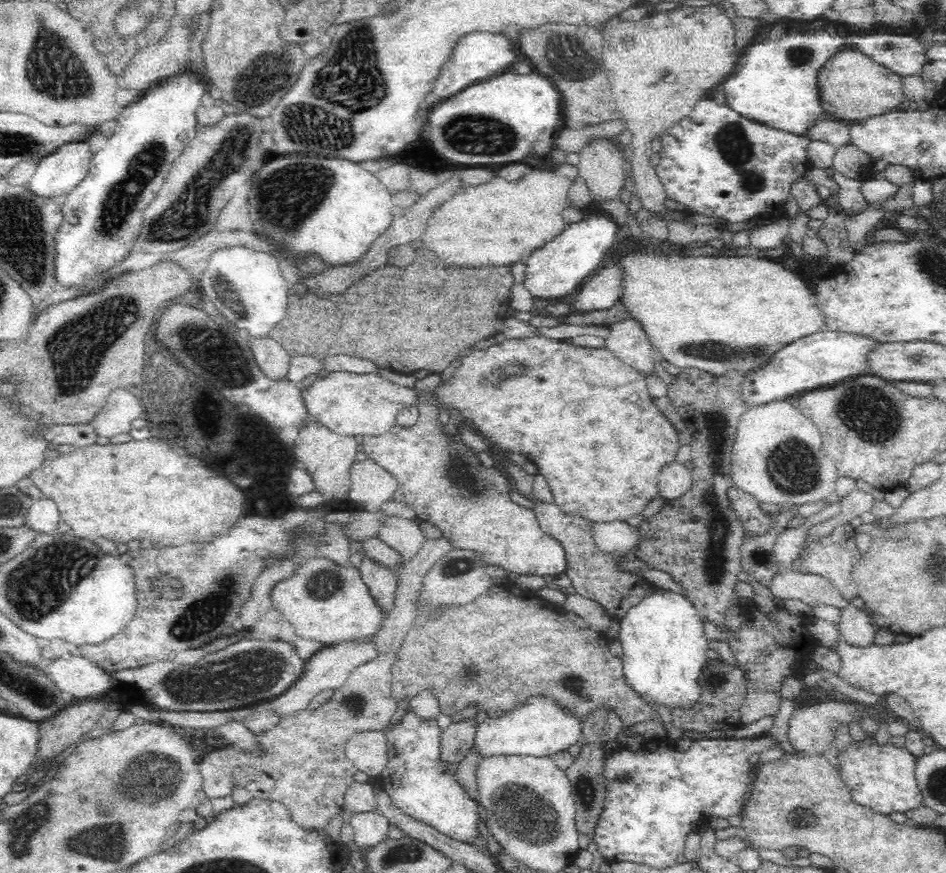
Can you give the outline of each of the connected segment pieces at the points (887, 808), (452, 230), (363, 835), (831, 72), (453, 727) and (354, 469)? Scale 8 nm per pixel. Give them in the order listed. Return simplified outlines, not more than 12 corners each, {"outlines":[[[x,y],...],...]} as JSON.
{"outlines":[[[867,736],[837,754],[856,804],[886,815],[920,808],[917,758]],[[578,166],[466,184],[420,240],[450,266],[514,264],[566,226]],[[372,810],[352,812],[356,843],[383,842],[388,819]],[[843,49],[819,70],[821,107],[848,123],[890,112],[902,76]],[[476,717],[443,730],[441,756],[461,761],[472,748]],[[373,458],[350,464],[352,502],[390,500],[395,478]]]}

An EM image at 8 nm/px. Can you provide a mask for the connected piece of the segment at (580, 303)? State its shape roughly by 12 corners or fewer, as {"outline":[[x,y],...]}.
{"outline":[[603,267],[569,304],[581,314],[607,311],[620,298],[618,271]]}

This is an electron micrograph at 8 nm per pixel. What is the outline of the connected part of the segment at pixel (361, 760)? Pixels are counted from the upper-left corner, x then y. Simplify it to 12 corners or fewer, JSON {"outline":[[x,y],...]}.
{"outline":[[382,731],[353,734],[346,754],[377,780],[390,752]]}

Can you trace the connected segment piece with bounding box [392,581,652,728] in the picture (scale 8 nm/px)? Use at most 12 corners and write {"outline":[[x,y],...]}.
{"outline":[[509,581],[418,616],[398,700],[452,715],[528,693],[622,726],[652,703],[605,632]]}

